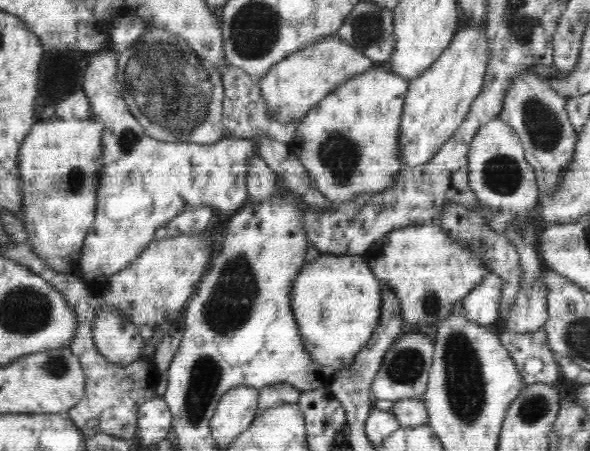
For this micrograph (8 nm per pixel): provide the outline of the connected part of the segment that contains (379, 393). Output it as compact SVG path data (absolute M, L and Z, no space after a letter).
M404 331L402 336L384 355L380 370L374 377L369 394L373 400L402 400L403 398L422 399L427 389L429 370L434 356L434 344L426 334L418 331Z

